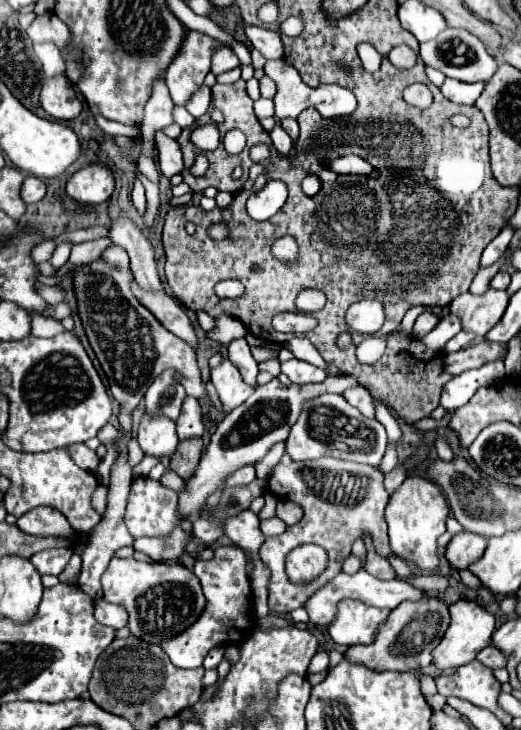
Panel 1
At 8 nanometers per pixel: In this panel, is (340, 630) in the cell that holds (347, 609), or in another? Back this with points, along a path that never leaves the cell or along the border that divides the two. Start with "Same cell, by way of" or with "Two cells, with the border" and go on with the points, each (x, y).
Same cell, by way of (343, 620)

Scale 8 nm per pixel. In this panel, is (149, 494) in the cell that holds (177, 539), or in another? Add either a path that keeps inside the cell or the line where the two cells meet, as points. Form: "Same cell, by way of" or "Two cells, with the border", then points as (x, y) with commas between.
Two cells, with the border (134, 539), (148, 536), (158, 537), (168, 535), (172, 530), (176, 529), (176, 526), (178, 524)

